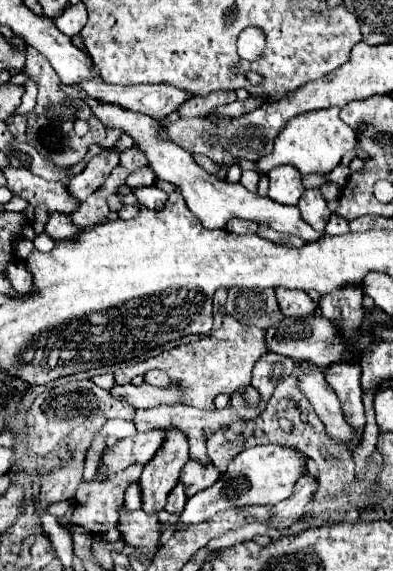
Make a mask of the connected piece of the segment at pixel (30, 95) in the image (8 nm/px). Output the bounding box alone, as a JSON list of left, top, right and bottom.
[19,80,38,112]

